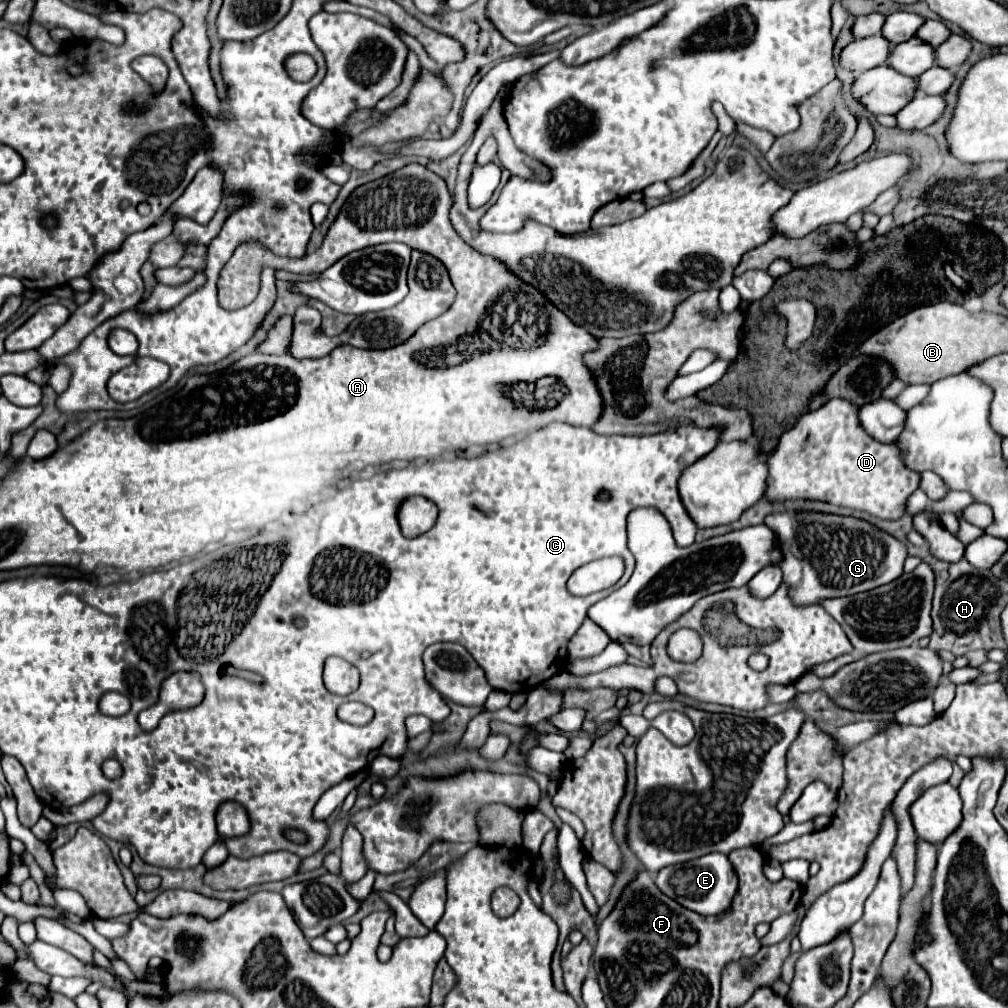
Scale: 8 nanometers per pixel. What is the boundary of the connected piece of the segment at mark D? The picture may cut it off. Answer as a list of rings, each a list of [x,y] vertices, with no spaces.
[[[840,398],[826,402],[816,412],[802,414],[796,424],[780,436],[780,442],[768,456],[766,466],[768,478],[764,498],[770,504],[782,504],[786,500],[820,500],[834,506],[862,510],[884,520],[896,520],[904,516],[904,502],[920,482],[920,474],[908,470],[902,464],[896,444],[880,444],[872,440],[858,424],[858,406]]]

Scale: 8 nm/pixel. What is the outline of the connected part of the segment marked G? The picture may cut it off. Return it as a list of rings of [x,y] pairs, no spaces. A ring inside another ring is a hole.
[[[784,512],[768,516],[766,526],[778,536],[784,554],[780,568],[796,604],[818,604],[824,598],[852,596],[888,584],[902,574],[906,546],[864,520]]]

